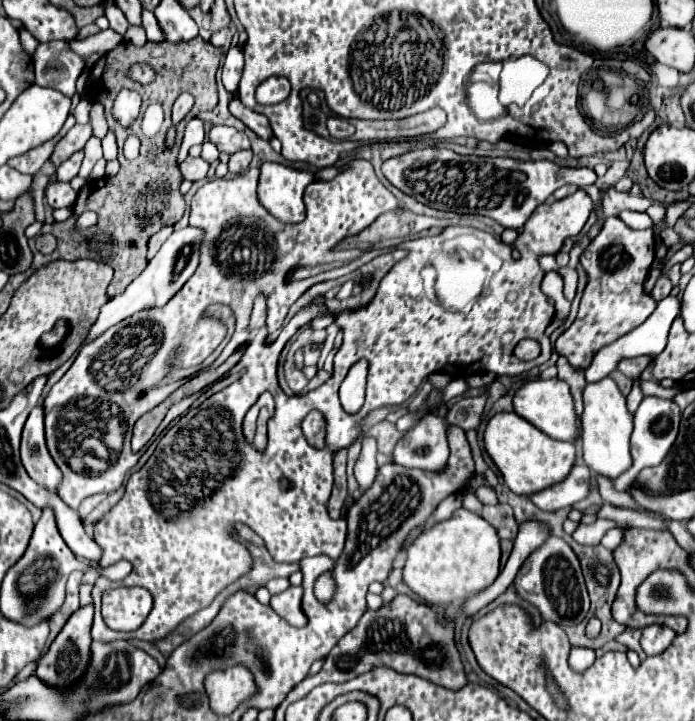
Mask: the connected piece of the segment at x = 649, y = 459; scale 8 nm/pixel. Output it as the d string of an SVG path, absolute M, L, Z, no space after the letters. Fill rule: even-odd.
M643 396L637 412L635 412L635 428L631 434L631 456L633 456L633 466L623 472L621 476L613 482L617 492L625 492L627 490L627 478L637 476L637 472L641 472L647 466L657 466L661 464L661 460L667 456L669 448L673 446L677 432L679 432L679 406L673 400L665 400L665 398L657 398L657 396Z

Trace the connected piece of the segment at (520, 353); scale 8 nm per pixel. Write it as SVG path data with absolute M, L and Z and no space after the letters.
M521 340L517 346L515 346L515 356L519 360L533 360L539 356L539 342L535 340Z

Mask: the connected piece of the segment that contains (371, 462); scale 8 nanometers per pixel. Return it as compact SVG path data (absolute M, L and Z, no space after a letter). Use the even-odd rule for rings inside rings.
M365 436L361 454L359 454L357 464L355 464L355 478L359 482L361 492L365 492L373 484L373 478L375 478L375 472L377 472L375 454L377 454L377 440L373 436Z

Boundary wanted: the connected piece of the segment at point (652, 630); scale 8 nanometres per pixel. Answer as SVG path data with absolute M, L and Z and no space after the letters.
M647 626L643 630L643 636L641 636L641 648L645 650L647 656L657 656L661 652L665 652L667 646L671 646L675 638L675 632L667 626Z

